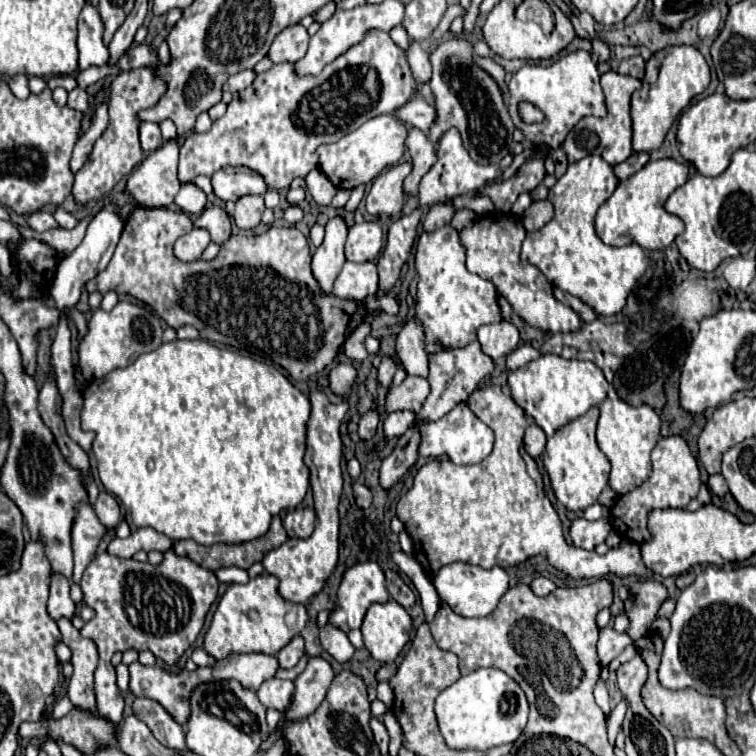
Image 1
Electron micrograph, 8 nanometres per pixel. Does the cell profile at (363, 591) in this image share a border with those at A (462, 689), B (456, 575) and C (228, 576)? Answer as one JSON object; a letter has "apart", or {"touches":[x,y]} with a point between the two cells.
{"A":"apart","B":"apart","C":"apart"}

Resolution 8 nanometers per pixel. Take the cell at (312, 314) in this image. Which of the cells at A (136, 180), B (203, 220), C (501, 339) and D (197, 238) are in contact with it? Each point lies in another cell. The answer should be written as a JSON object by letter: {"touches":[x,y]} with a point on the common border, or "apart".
{"A":{"touches":[153,207]},"B":{"touches":[227,240]},"C":"apart","D":{"touches":[177,257]}}

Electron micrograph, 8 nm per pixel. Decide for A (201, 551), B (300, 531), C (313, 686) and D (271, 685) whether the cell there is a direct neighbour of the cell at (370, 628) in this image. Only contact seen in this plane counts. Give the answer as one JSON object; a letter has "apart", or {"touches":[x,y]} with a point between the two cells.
{"A":"apart","B":"apart","C":"apart","D":"apart"}

